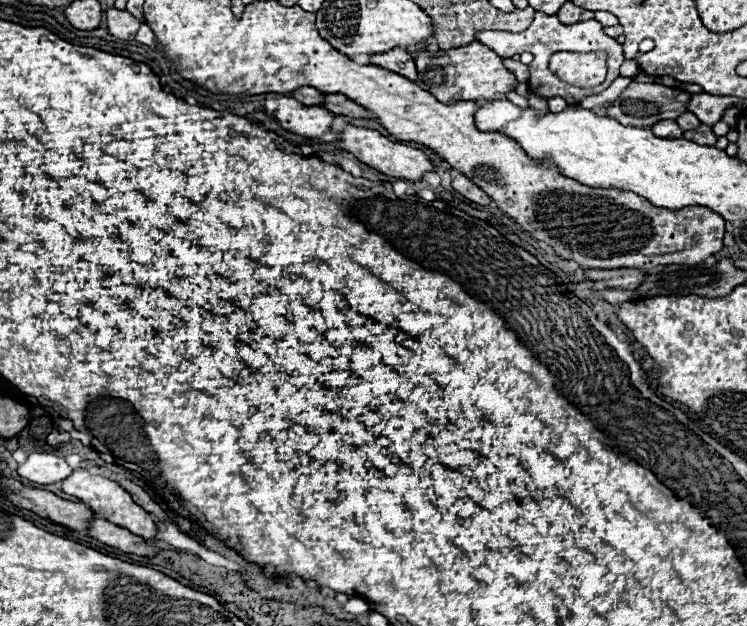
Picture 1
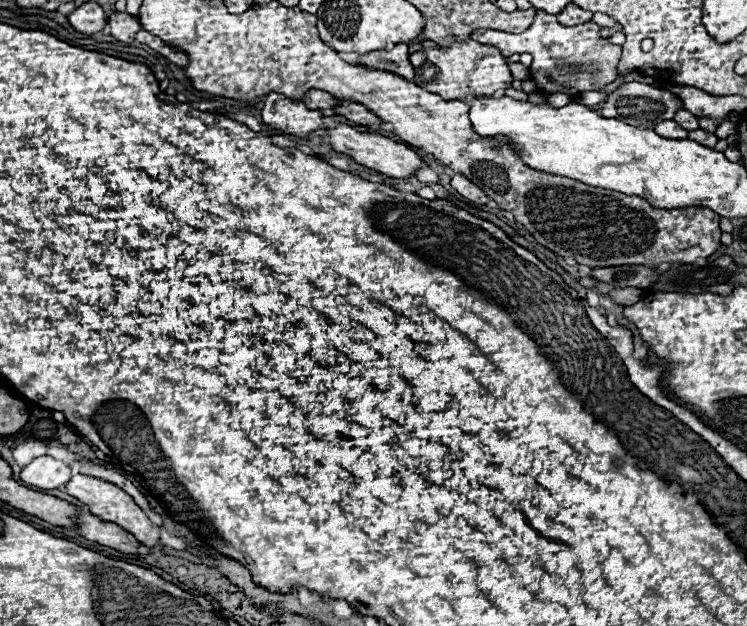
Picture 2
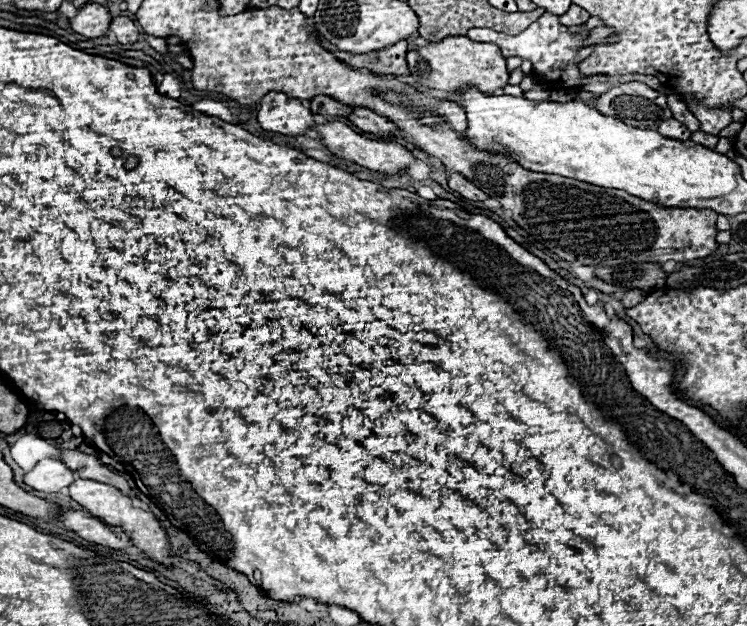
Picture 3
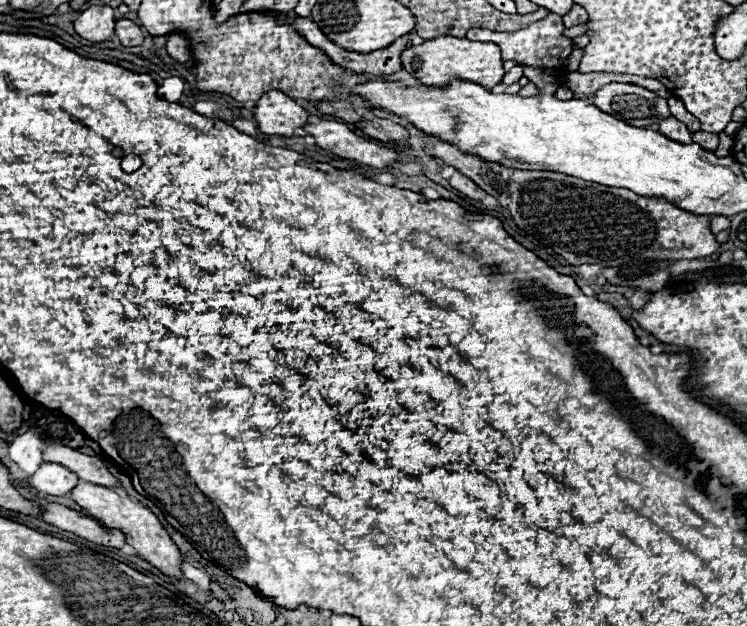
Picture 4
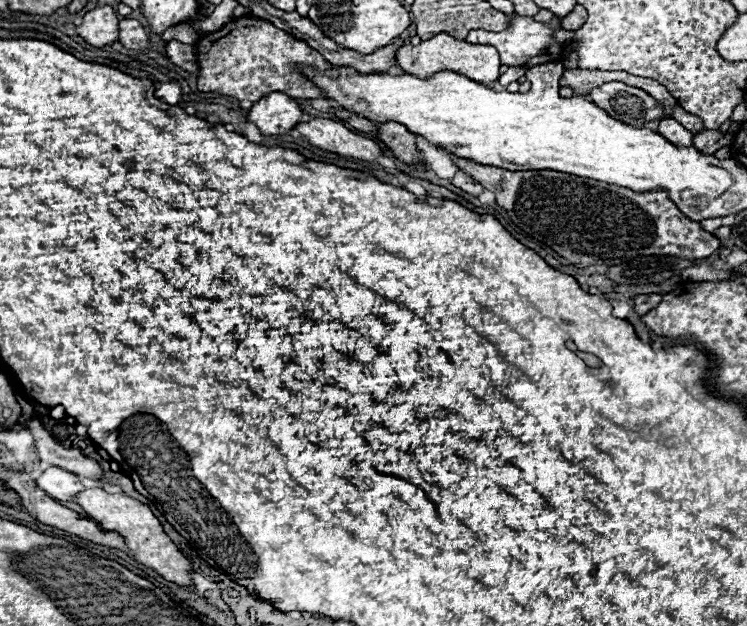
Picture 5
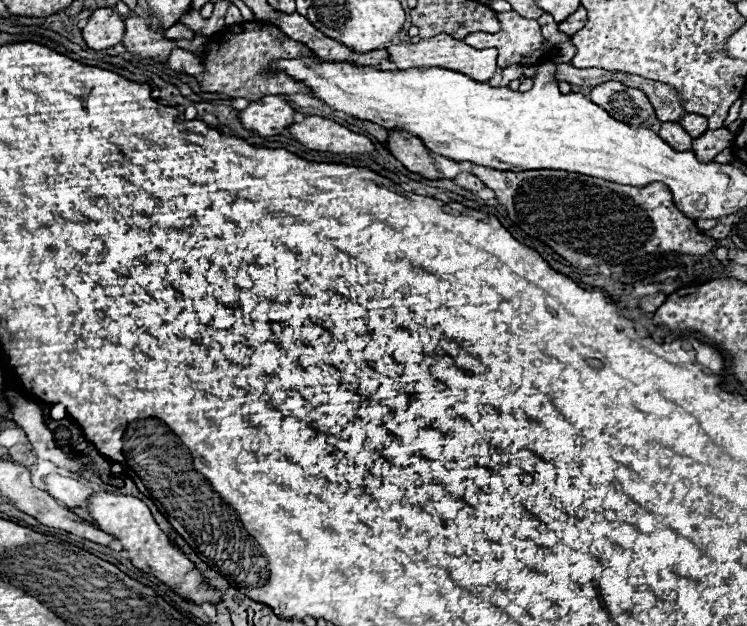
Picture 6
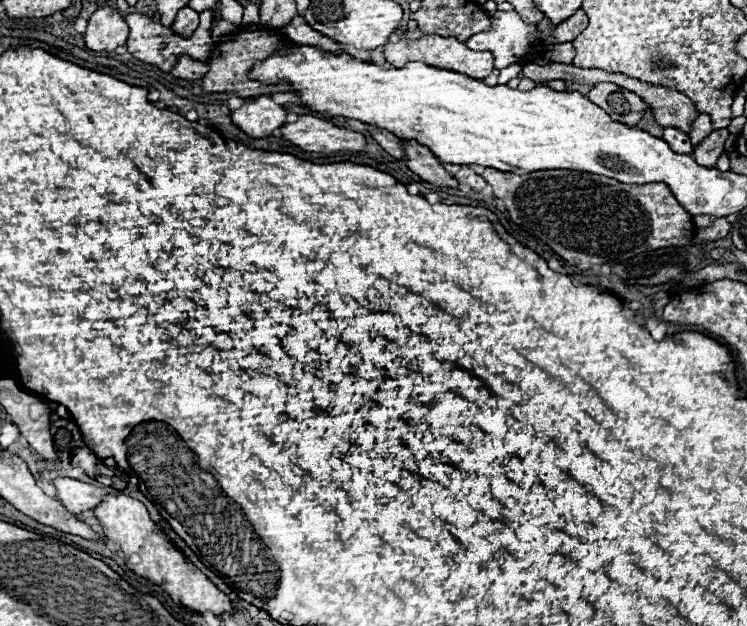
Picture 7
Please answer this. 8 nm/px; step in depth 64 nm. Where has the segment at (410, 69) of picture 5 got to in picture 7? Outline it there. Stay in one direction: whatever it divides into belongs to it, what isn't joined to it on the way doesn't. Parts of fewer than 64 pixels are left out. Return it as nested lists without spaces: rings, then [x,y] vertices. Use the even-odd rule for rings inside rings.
[[[422,36],[418,40],[400,38],[396,42],[388,42],[386,44],[384,56],[396,68],[406,66],[408,62],[424,62],[428,66],[454,70],[454,72],[460,72],[460,74],[466,74],[466,76],[472,76],[472,78],[478,78],[478,80],[484,80],[494,70],[492,52],[476,52],[476,50],[470,50],[464,42],[460,42],[456,38],[444,38],[444,36]]]

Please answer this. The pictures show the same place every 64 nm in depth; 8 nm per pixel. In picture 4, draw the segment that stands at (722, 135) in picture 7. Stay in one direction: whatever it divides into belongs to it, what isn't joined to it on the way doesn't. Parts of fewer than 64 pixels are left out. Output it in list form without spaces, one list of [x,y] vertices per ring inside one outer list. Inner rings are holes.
[[[700,130],[700,132],[692,134],[692,140],[706,150],[716,150],[718,148],[718,134],[710,134],[710,132]]]

